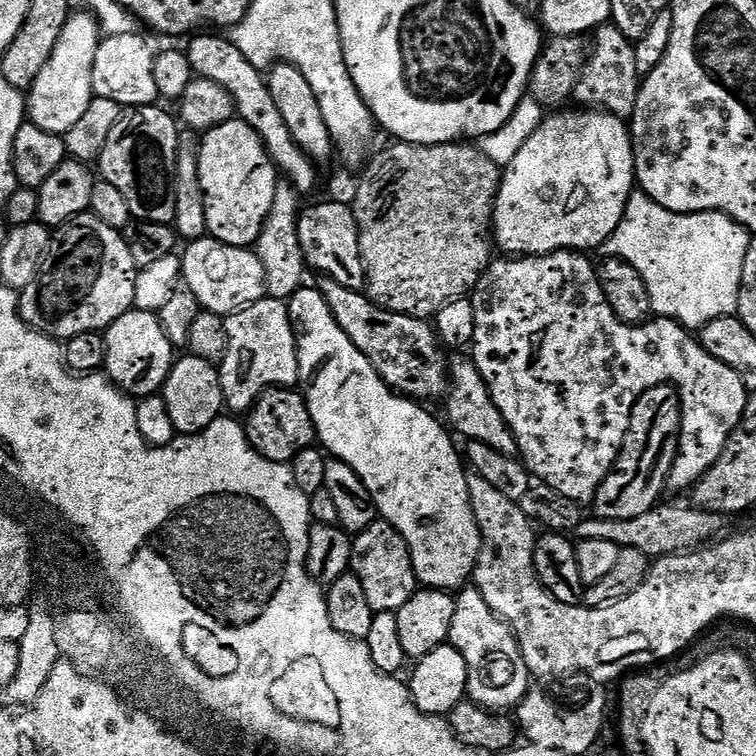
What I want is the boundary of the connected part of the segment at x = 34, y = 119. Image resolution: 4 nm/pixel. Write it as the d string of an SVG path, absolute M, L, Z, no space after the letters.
M76 10L69 15L66 26L62 26L62 38L58 38L58 46L54 46L54 54L50 54L50 62L42 66L42 74L38 74L34 86L27 89L26 116L31 123L61 134L78 123L94 95L94 54L98 54L101 39L100 25L89 13Z

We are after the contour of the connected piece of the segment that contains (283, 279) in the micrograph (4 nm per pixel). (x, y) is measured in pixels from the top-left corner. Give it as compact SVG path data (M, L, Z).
M291 186L277 187L274 194L274 206L270 206L270 214L262 226L262 234L256 239L254 251L266 270L266 293L273 300L285 302L292 299L300 288L305 287L304 272L306 265L302 246L298 242L298 222L302 203L301 197Z

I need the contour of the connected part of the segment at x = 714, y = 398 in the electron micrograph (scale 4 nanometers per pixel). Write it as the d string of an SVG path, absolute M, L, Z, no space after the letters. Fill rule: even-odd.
M569 250L567 252L551 252L545 256L493 259L470 293L470 299L474 306L474 338L470 345L472 361L478 366L482 378L494 398L494 406L498 406L506 426L510 426L510 430L514 434L519 448L518 456L524 467L535 479L546 482L546 486L554 486L554 490L558 490L558 494L566 494L566 498L578 502L581 506L591 505L598 486L606 478L606 474L612 471L612 465L615 464L620 448L624 444L624 435L628 433L630 414L634 410L638 398L643 392L659 384L672 385L680 393L682 426L680 427L680 450L672 464L672 472L668 475L667 487L671 491L673 488L676 492L687 493L706 474L706 470L710 470L710 466L714 466L714 462L718 462L718 458L722 458L722 450L726 450L726 442L730 438L730 434L734 434L734 430L746 410L746 402L750 395L748 387L744 385L742 378L738 378L738 374L734 374L734 370L730 370L730 366L718 362L718 358L711 356L701 346L699 339L677 320L652 318L641 325L627 324L619 320L614 314L614 310L610 310L610 306L606 302L606 294L602 294L602 286L598 282L596 273L597 265L591 264L584 256L587 255L583 251Z

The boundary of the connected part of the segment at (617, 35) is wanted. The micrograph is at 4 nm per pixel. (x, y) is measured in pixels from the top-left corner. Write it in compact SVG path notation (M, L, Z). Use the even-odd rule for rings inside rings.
M609 22L596 29L590 40L588 61L580 72L580 81L576 84L575 103L588 110L609 112L611 116L631 117L638 102L638 90L642 77L638 74L638 65L634 63L634 44L624 37L622 30Z

